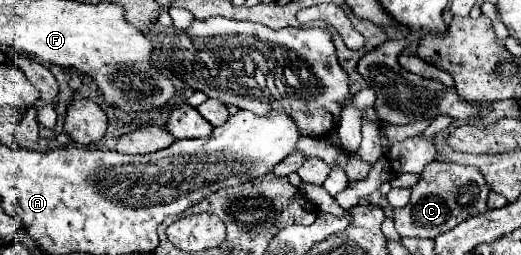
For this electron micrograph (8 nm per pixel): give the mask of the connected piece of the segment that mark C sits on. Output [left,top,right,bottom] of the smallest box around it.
[394,162,490,238]

